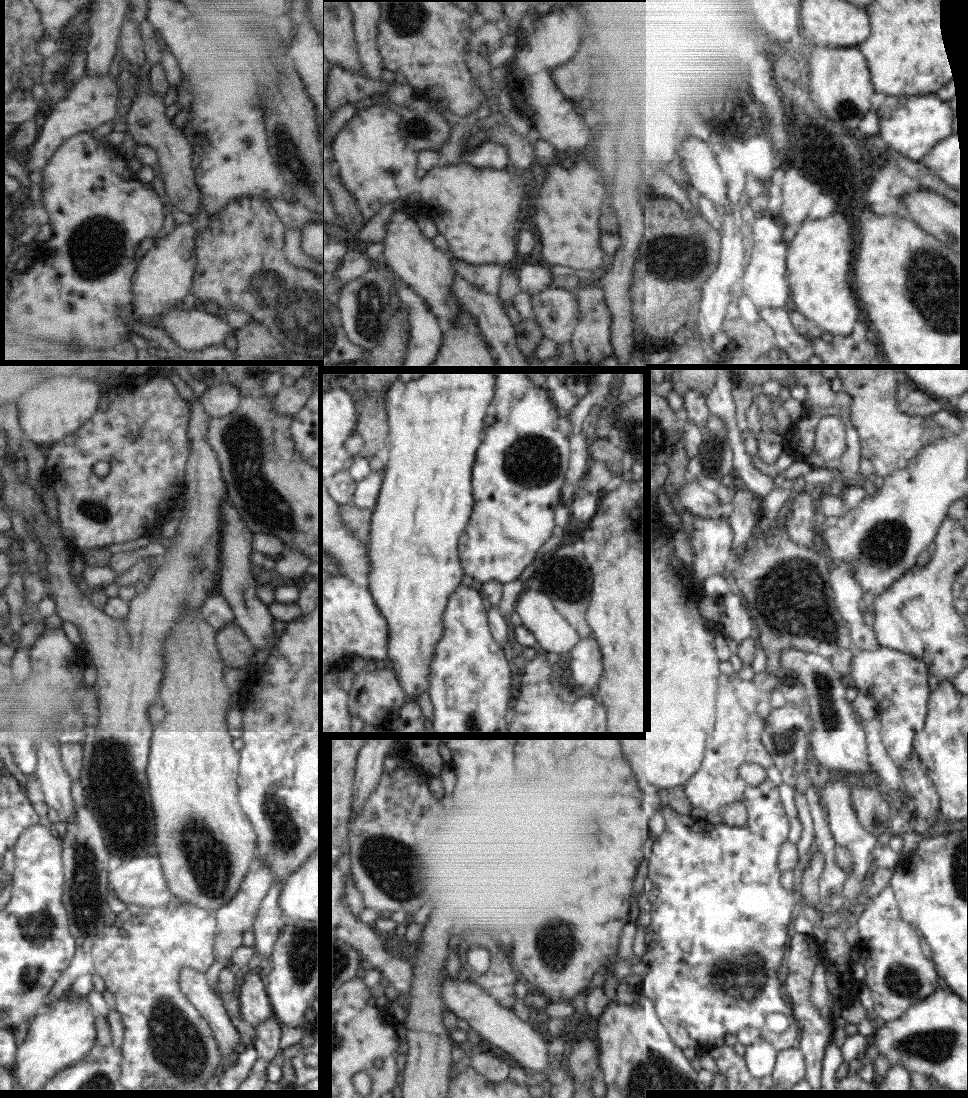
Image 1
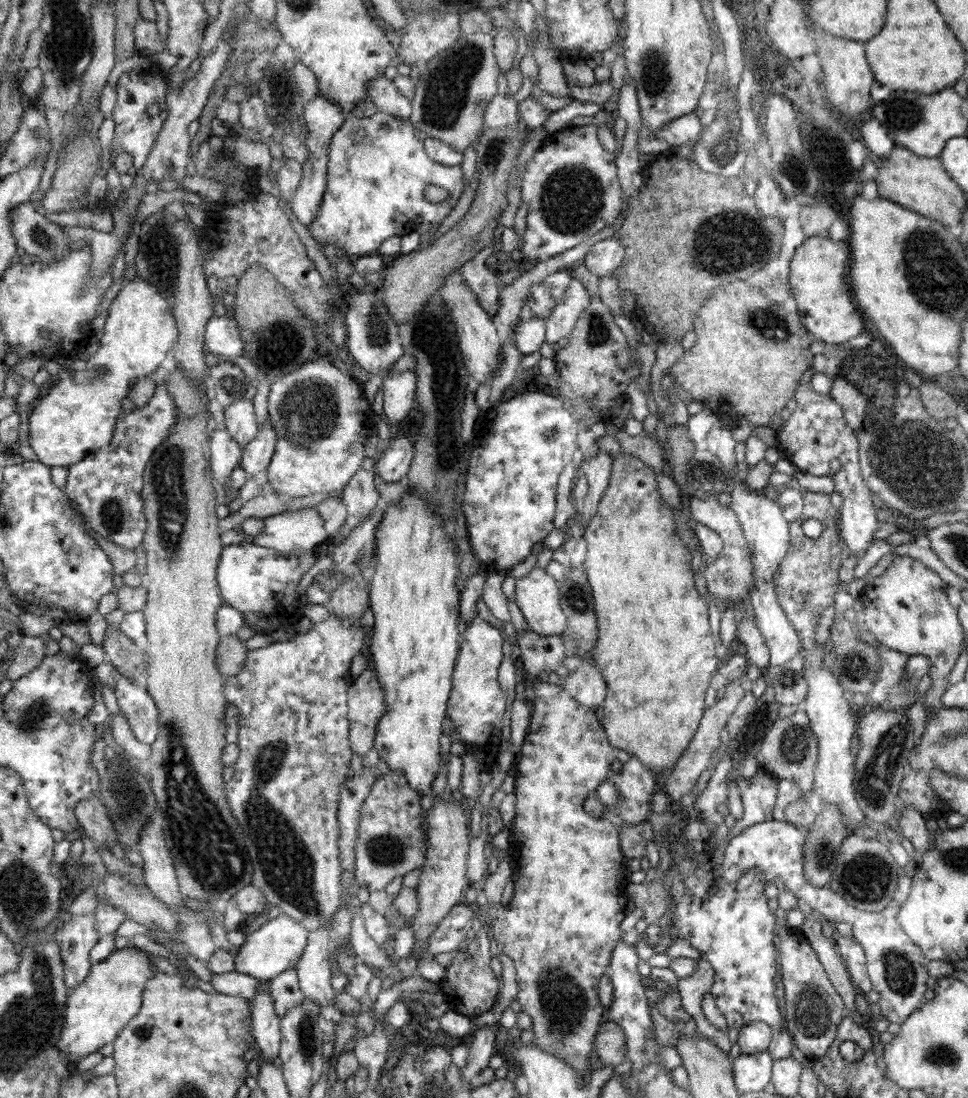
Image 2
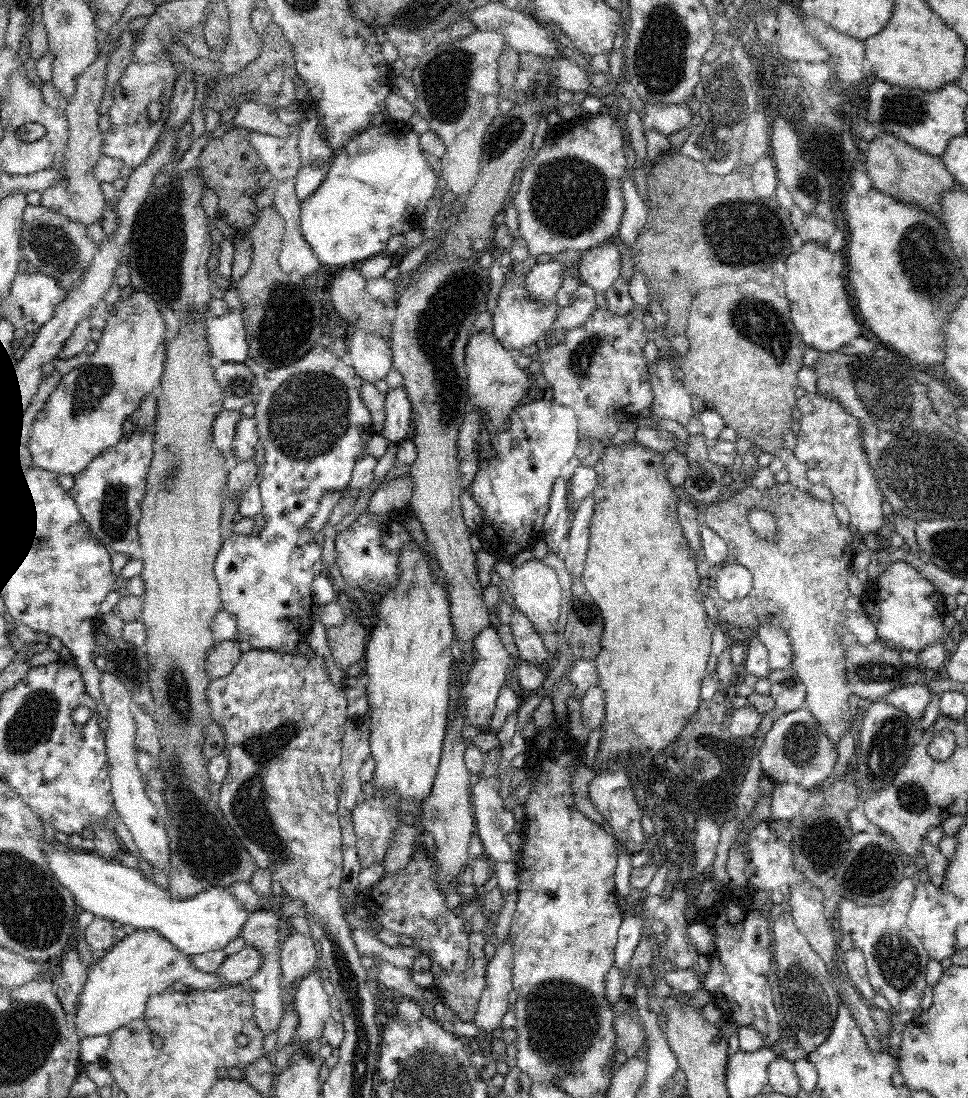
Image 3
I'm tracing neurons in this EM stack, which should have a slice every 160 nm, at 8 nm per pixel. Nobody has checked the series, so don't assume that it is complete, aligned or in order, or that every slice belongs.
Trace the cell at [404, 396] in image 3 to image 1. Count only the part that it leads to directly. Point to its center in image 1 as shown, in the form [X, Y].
[427, 337]

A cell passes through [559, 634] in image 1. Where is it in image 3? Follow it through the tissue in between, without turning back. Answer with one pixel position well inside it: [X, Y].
[535, 592]

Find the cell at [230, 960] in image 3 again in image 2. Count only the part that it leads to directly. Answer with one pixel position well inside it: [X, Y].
[279, 945]

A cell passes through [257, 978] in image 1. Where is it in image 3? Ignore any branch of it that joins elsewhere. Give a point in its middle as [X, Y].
[143, 964]

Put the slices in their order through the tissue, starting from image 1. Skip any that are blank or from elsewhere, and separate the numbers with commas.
1, 2, 3

